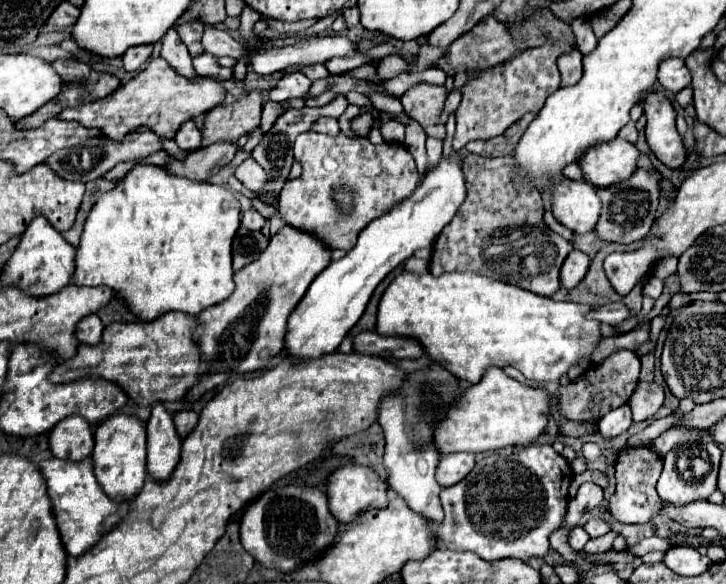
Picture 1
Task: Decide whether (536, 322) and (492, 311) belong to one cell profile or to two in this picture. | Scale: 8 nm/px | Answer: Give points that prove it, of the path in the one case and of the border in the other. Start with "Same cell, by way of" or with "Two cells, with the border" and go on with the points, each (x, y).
Same cell, by way of (535, 322)

